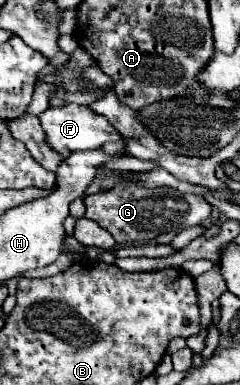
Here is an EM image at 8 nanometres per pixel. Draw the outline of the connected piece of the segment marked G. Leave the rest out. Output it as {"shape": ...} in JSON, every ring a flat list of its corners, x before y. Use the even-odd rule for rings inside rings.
{"shape":[[118,185,110,193,96,193,86,197,86,219,96,221,102,229,106,229,118,245,152,245,160,233,176,231,180,233,186,227,200,225,210,217,210,203,198,195,178,193,174,189,140,189,138,185],[144,193,144,195,142,195]]}

